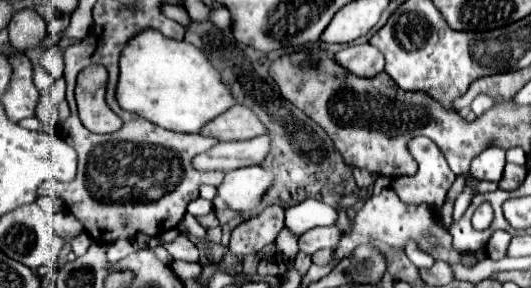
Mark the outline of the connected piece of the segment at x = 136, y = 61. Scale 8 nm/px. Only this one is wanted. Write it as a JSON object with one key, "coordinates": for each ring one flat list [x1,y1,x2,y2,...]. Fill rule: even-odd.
{"coordinates":[[159,30,137,32,121,50,117,104,137,116,171,132,199,132,201,124,213,120,235,104,209,58,185,40,173,40]]}

